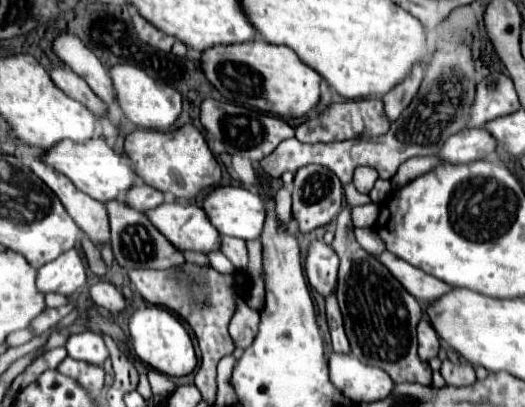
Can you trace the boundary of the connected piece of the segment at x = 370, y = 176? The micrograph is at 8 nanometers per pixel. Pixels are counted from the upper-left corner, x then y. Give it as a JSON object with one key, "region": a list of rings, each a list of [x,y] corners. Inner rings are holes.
{"region":[[[357,167],[355,169],[355,177],[353,177],[353,185],[359,193],[369,193],[377,181],[377,171],[373,167]]]}

